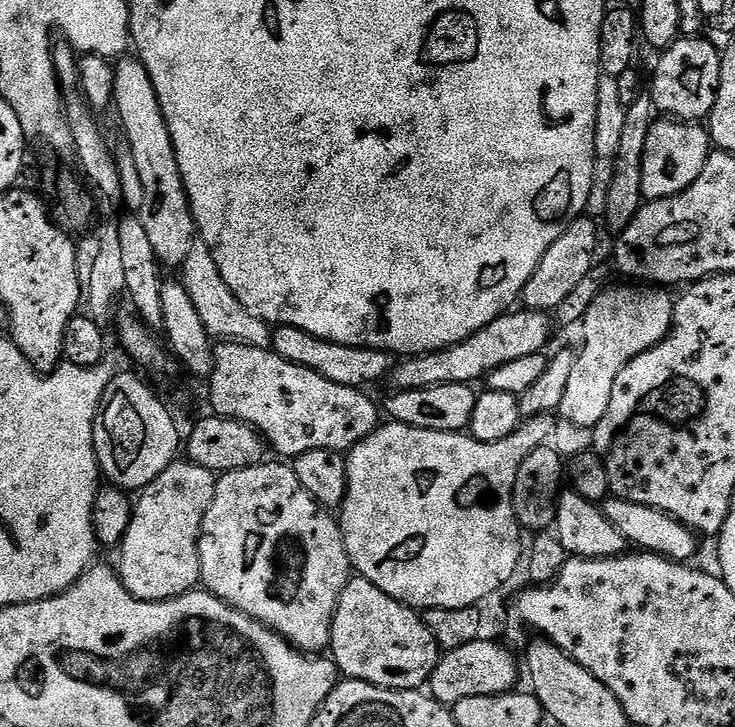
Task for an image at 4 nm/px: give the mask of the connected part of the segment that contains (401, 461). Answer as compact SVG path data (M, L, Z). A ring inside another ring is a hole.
M551 415L530 416L521 423L514 434L510 434L510 438L506 438L502 442L483 444L470 434L426 430L425 428L416 428L395 422L381 423L365 440L355 444L346 456L348 461L348 489L344 495L344 502L338 509L338 523L346 546L348 561L352 563L353 569L363 579L374 582L374 586L378 586L378 590L382 590L390 598L417 610L425 608L470 608L479 605L481 603L479 600L494 595L515 574L516 567L519 564L521 567L522 564L522 544L520 548L522 529L516 522L516 511L512 505L512 491L514 490L514 478L518 478L518 466L522 466L522 462L526 462L526 454L530 454L530 450L543 448L551 441L555 425L556 420Z

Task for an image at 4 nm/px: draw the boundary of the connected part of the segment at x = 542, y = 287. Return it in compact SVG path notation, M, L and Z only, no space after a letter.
M585 214L579 216L574 222L562 230L558 242L542 254L542 262L538 262L538 270L530 274L530 282L526 282L522 293L522 304L525 309L534 312L555 313L556 308L562 305L567 297L574 291L574 286L585 278L586 274L594 264L597 263L596 256L596 224L593 217Z

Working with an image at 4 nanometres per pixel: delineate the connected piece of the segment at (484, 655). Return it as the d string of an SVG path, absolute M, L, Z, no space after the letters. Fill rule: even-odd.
M487 638L466 642L466 646L458 646L458 650L443 653L440 663L432 671L430 695L439 704L451 706L462 702L462 698L474 698L478 694L493 696L511 692L517 687L516 668L518 672L517 657L516 660L512 657L510 649Z

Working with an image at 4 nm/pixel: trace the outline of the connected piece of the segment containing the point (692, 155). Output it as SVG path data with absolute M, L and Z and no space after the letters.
M660 118L646 134L646 150L642 154L642 190L648 200L661 200L689 188L702 174L710 151L710 137L696 122Z

